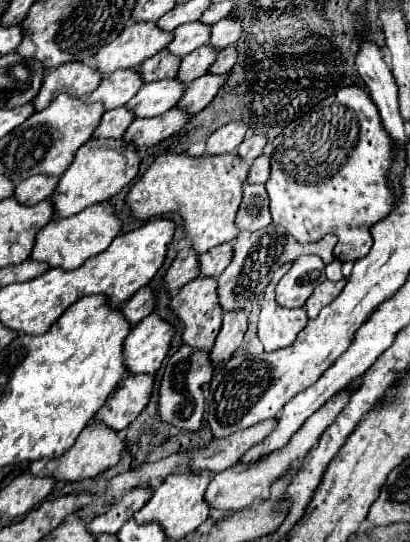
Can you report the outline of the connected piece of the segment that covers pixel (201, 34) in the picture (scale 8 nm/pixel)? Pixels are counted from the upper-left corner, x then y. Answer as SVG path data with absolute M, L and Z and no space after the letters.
M190 22L190 24L178 26L170 34L174 34L174 40L166 46L166 50L174 52L174 56L182 58L208 42L210 26L204 26L200 22Z

